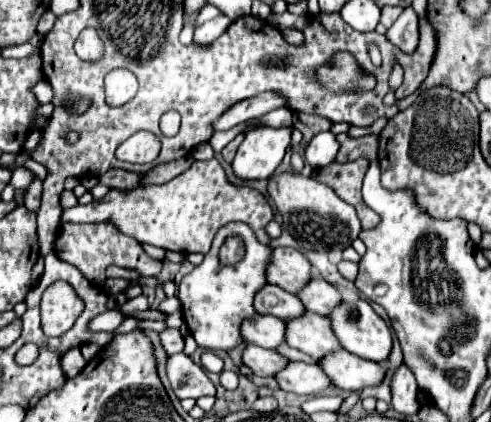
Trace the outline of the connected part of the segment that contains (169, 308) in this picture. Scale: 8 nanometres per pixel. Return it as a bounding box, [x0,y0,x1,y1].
[159,297,181,315]

